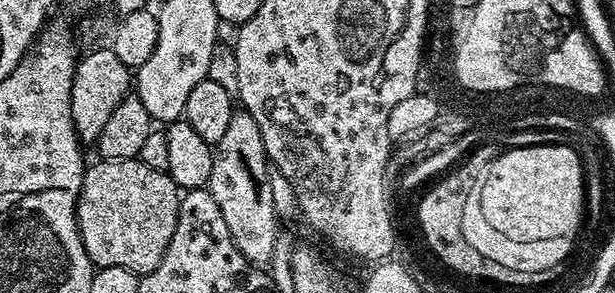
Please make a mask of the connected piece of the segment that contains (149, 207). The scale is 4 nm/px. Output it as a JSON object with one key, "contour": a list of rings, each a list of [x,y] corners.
{"contour":[[[127,158],[126,160],[96,160],[96,163],[89,165],[84,172],[80,195],[76,201],[76,220],[80,229],[82,244],[86,250],[86,256],[90,256],[93,267],[99,268],[126,268],[130,272],[141,276],[154,272],[154,268],[158,268],[158,264],[162,260],[162,256],[166,252],[166,248],[170,244],[170,236],[174,236],[174,228],[178,228],[178,208],[180,207],[180,199],[182,191],[180,187],[174,184],[174,180],[168,175],[167,170],[158,170],[150,168],[148,164],[142,164],[139,158]]]}

